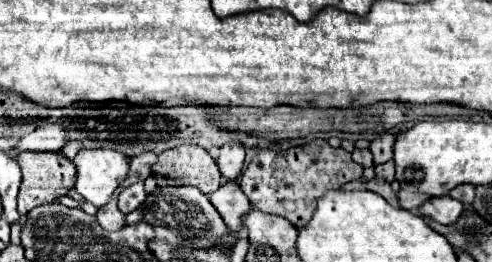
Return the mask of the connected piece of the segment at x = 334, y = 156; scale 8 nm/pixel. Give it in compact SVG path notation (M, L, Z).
M318 138L286 152L260 150L250 166L242 172L240 188L250 198L254 210L282 216L296 228L304 228L314 216L318 198L322 198L328 190L338 190L342 184L358 178L362 178L362 168L354 164L352 156L346 150L332 148L326 140Z

